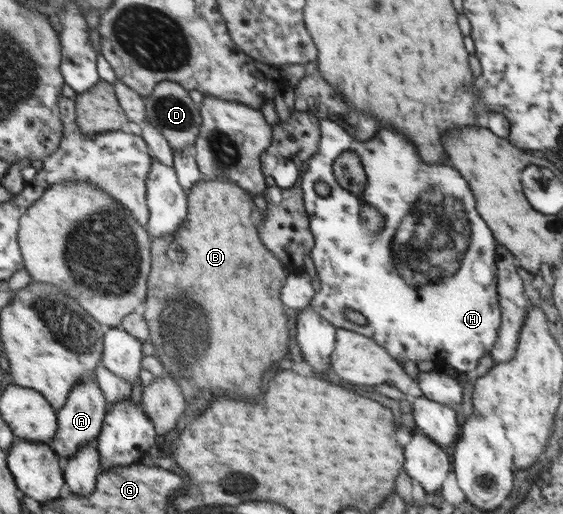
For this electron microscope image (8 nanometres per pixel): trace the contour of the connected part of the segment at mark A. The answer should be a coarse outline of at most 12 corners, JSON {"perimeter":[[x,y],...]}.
{"perimeter":[[97,374],[70,392],[51,442],[68,462],[97,442],[109,402]]}

